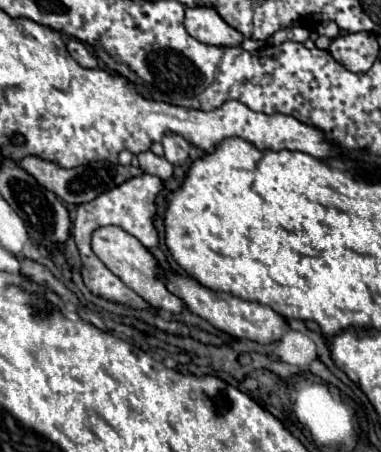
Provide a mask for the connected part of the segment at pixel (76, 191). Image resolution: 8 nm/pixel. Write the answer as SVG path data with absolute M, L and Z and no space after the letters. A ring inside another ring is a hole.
M24 157L20 161L20 167L26 169L42 187L46 187L48 191L56 193L62 201L66 203L74 203L74 205L80 205L80 203L88 203L92 199L96 199L100 193L112 189L112 187L118 187L120 183L128 181L130 175L136 177L140 175L142 171L138 167L124 167L124 165L112 165L110 161L96 161L96 163L90 163L90 165L82 165L82 167L76 167L76 169L62 169L50 161L44 161L40 157Z

